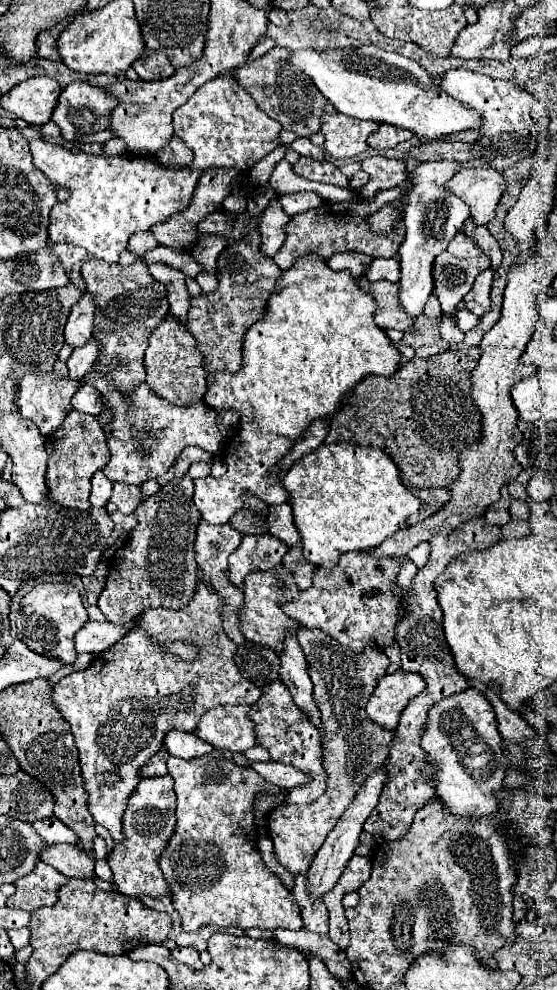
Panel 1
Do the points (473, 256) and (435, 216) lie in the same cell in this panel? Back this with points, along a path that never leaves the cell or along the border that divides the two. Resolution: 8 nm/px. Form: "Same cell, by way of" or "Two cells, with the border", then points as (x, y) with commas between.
Two cells, with the border (434, 292), (434, 262), (438, 256), (441, 256), (448, 249), (453, 237), (463, 230)

